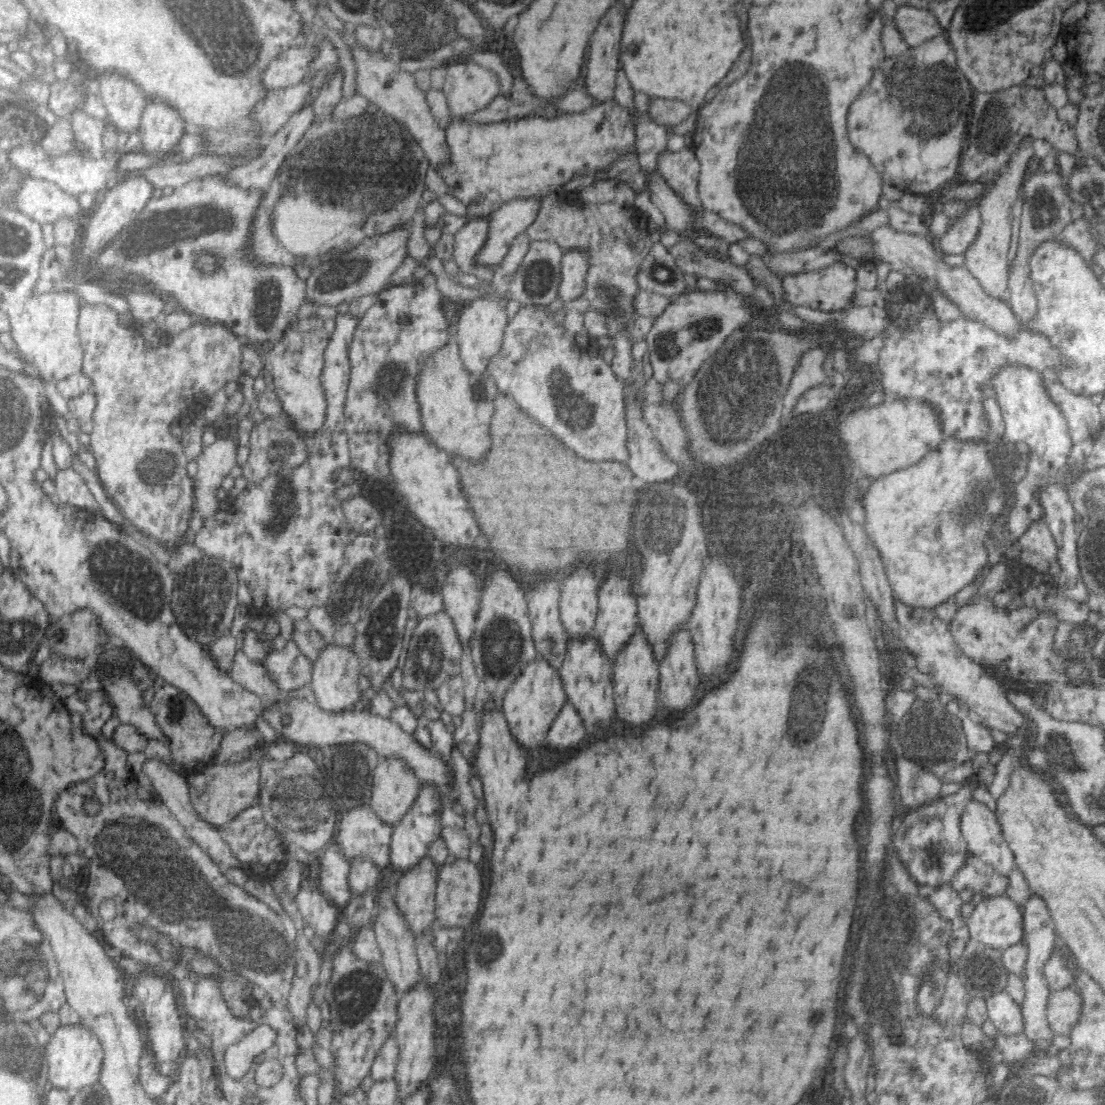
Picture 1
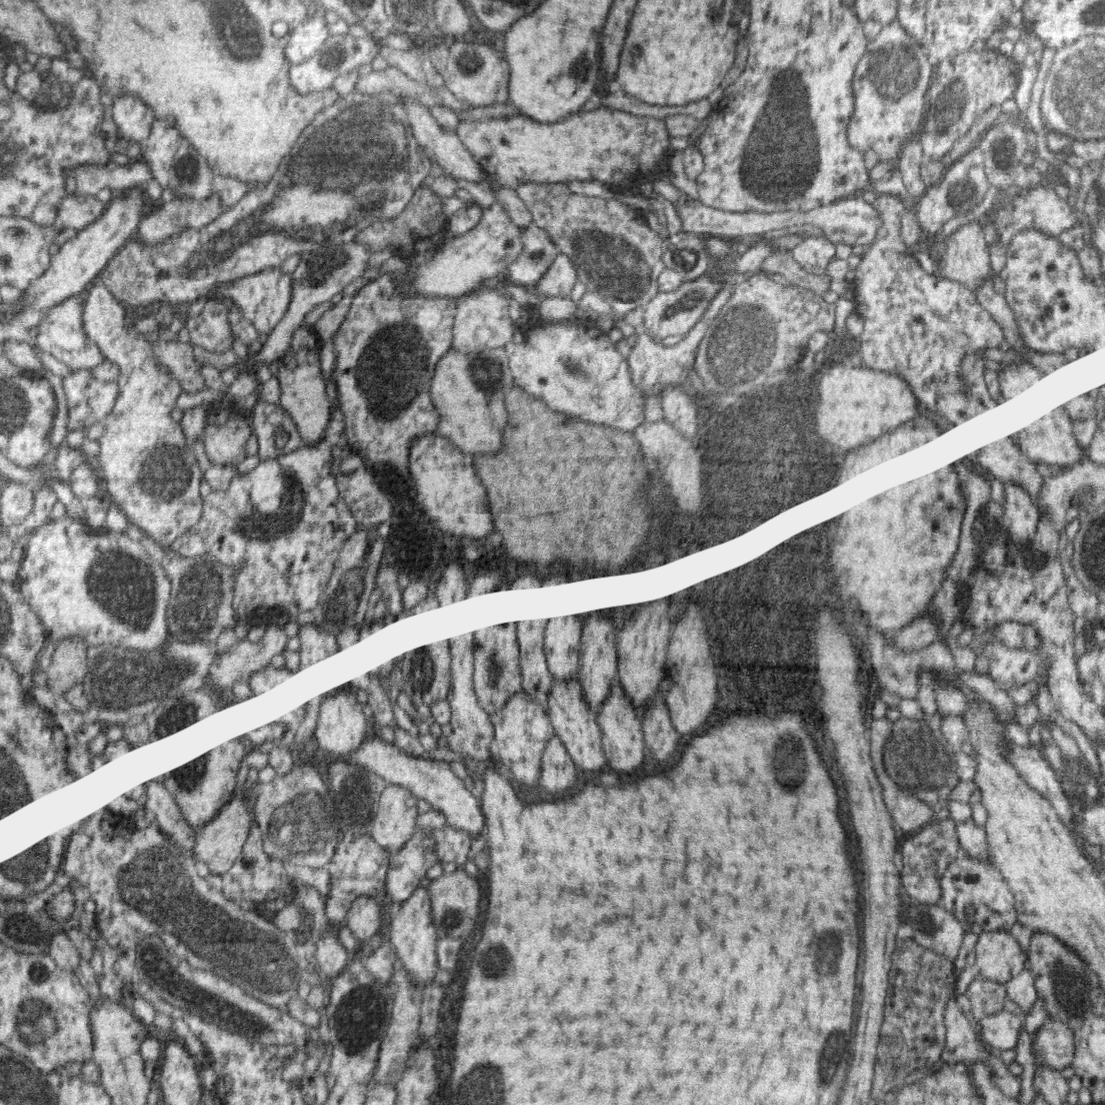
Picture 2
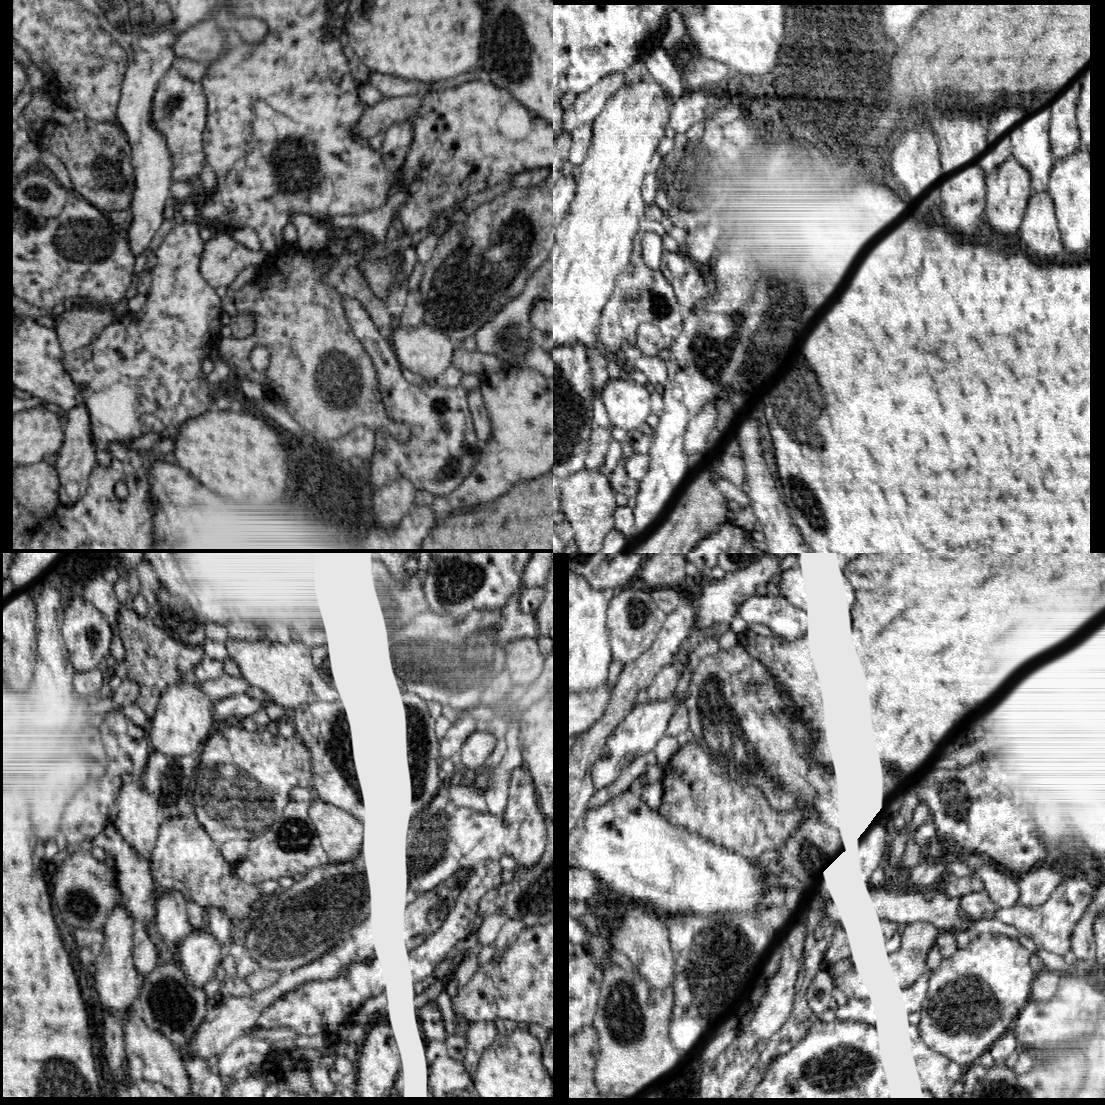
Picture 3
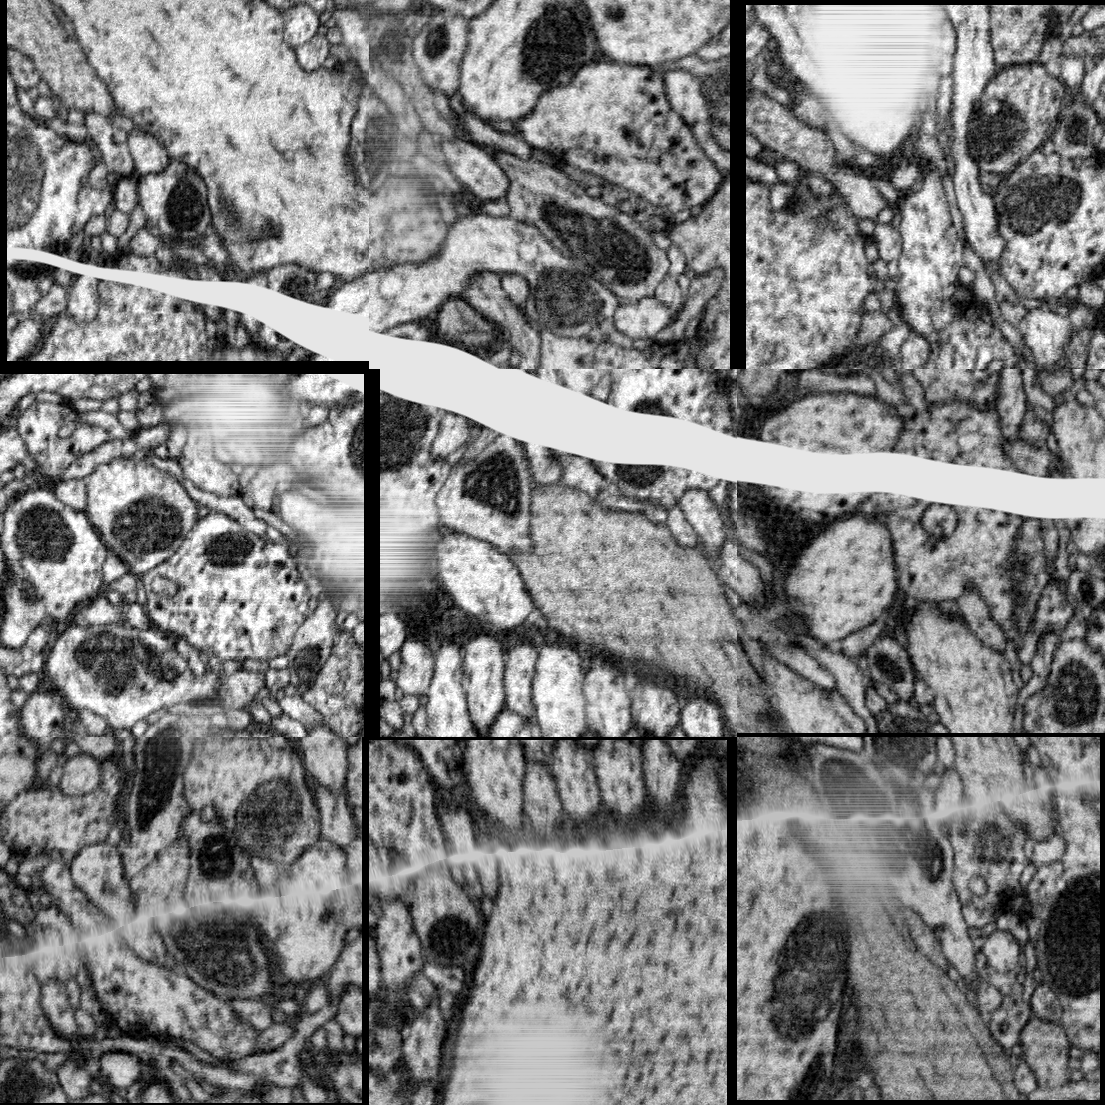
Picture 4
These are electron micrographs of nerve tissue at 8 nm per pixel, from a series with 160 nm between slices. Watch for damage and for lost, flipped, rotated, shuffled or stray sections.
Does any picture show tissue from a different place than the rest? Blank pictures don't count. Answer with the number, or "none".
none

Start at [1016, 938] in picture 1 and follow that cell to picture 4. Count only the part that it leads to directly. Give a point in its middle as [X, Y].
[1002, 949]

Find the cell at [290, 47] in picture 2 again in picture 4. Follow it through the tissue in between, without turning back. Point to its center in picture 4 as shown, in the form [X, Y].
[301, 24]

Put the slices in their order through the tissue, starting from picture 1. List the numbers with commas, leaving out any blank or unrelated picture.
1, 2, 3, 4

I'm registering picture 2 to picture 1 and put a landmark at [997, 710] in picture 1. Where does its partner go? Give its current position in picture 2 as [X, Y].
[987, 738]

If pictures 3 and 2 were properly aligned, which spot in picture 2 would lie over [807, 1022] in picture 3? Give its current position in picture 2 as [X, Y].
[286, 461]

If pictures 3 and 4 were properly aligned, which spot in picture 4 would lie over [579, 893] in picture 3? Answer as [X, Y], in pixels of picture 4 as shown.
[523, 290]

